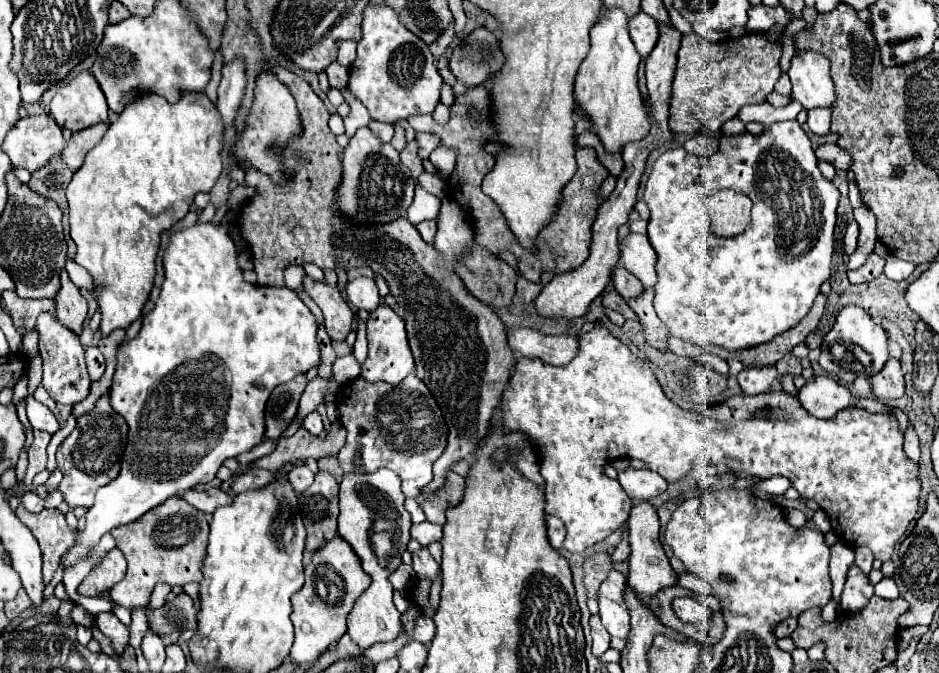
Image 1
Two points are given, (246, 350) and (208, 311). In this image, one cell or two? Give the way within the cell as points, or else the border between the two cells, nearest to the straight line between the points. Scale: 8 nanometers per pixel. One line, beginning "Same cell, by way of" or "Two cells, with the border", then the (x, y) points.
Same cell, by way of (235, 347)

